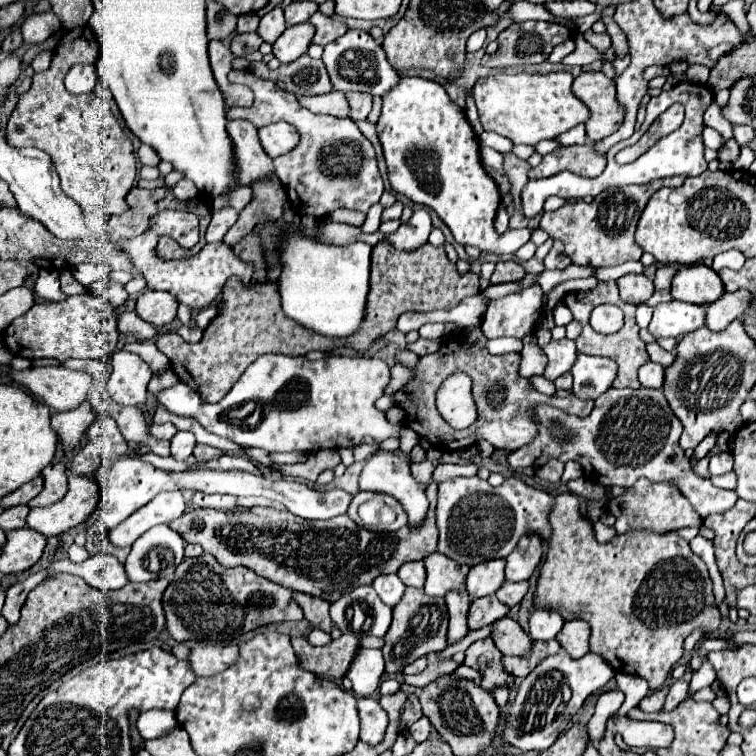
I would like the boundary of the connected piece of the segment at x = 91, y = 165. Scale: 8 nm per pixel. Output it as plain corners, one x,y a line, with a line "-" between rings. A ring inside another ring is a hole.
79,26
79,28
65,32
65,36
61,38
61,42
57,44
57,48
53,52
51,68
47,72
35,74
31,88
19,96
17,106
7,122
7,140
9,140
9,146
17,146
17,148
35,146
35,148
47,152
53,158
55,170
59,174
61,190
69,198
73,198
87,216
89,214
113,216
113,214
127,212
125,196
129,194
129,190
135,182
135,174
137,174
133,144
131,144
129,136
123,132
123,128
119,126
117,118
111,114
109,106
101,98
97,98
95,94
69,94
67,88
63,86
63,78
73,64
97,62
97,58
99,58
99,42
89,26

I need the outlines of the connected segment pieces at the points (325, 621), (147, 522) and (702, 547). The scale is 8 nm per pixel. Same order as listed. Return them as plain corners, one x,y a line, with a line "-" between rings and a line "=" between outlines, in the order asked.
295,592
293,598
297,600
297,604
301,604
305,618
311,622
311,626
317,626
325,632
331,632
333,622
329,618
329,604
325,600
309,596
309,594
301,594
301,592
=
161,492
149,504
133,512
127,520
115,526
109,536
115,546
131,546
141,534
157,524
169,524
187,510
181,492
=
697,534
697,536
691,540
691,550
705,560
707,570
709,570
709,576
711,576
711,582
713,582
713,592
715,592
717,606
721,606
721,602
725,602
725,588
723,588
723,580
721,580
719,568
717,568
717,562
715,562
713,542
709,542
709,540
705,540
703,536

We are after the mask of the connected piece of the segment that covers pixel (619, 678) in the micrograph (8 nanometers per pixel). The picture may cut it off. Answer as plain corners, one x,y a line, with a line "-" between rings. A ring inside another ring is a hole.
616,672
615,680
617,686
625,694
625,701
617,713
628,713
633,707
637,706
642,698
646,697
649,693
648,683
639,678
639,676
624,674
623,672

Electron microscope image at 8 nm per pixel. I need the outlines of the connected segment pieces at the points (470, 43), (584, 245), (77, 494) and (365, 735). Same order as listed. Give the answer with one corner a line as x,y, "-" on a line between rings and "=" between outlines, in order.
486,29
478,30
474,32
467,41
467,52
475,52
475,50
479,50
486,40
=
673,176
673,178
659,178
657,182
649,182
649,186
625,186
605,190
593,198
591,204
575,202
565,204
555,212
545,212
541,218
541,230
545,230
553,240
561,240
565,244
565,254
577,266
617,266
627,260
639,260
643,250
635,246
635,226
639,216
653,196
655,190
665,186
665,180
671,188
677,188
685,182
687,176
=
69,476
69,492
55,504
31,508
27,526
43,536
59,536
89,518
99,504
99,484
95,478
=
359,700
361,718
361,740
367,744
377,744
385,736
387,714
377,700

